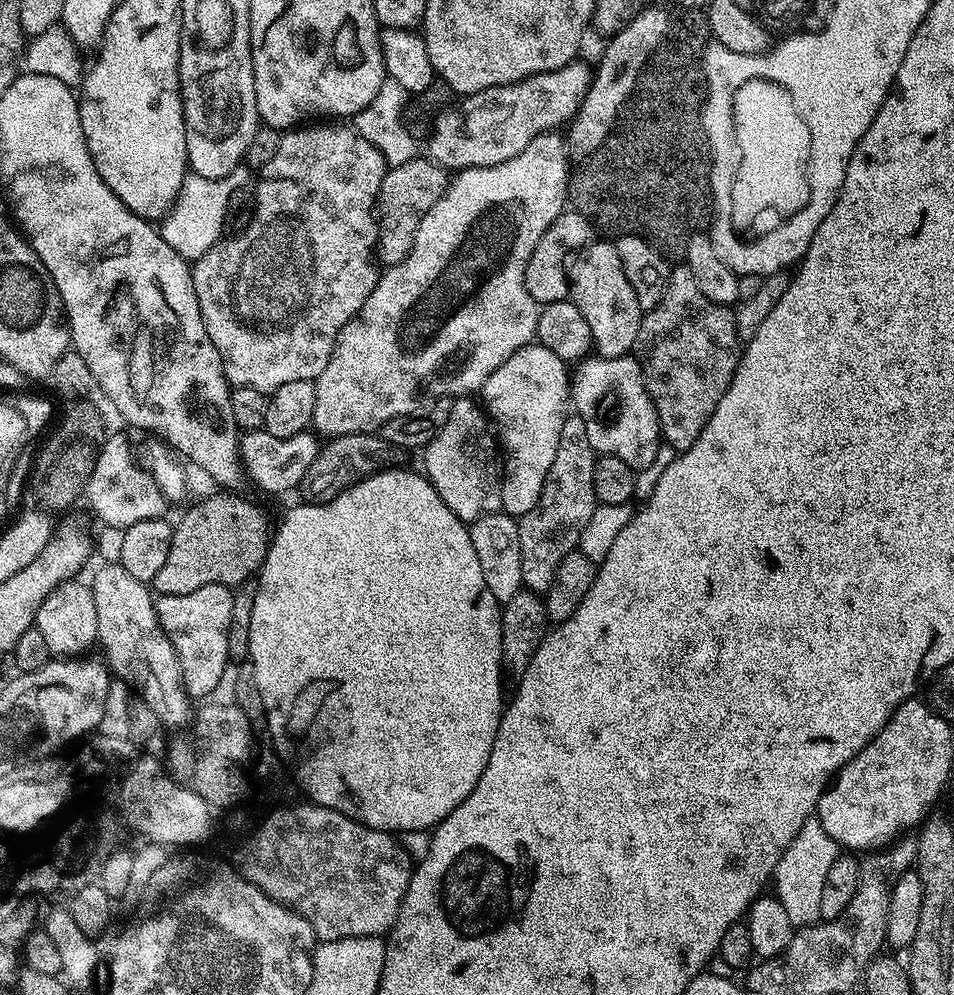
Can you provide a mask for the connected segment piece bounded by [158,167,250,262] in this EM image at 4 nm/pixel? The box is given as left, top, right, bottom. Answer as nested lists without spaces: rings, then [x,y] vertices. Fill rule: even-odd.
[[[243,167],[233,170],[229,176],[222,178],[202,178],[195,174],[185,175],[182,186],[176,195],[168,215],[159,225],[161,238],[167,242],[180,257],[189,262],[202,258],[221,239],[220,231],[224,228],[224,219],[230,216],[228,201],[230,194],[239,187],[249,183],[249,173]]]

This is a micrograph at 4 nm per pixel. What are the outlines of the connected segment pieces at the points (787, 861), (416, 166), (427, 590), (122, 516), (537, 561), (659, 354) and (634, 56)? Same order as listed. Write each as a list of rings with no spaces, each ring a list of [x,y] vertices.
[[[819,817],[807,819],[794,842],[783,852],[782,858],[773,873],[775,895],[782,902],[793,927],[808,927],[819,921],[822,890],[830,866],[839,855],[840,848],[822,829]]]
[[[417,158],[410,162],[402,162],[402,166],[394,166],[385,171],[378,197],[376,252],[381,265],[391,266],[406,258],[406,254],[412,249],[414,234],[422,218],[428,213],[430,206],[434,206],[434,202],[442,198],[449,183],[449,173],[431,158]]]
[[[388,466],[383,472],[376,472],[372,476],[365,476],[364,479],[357,480],[343,492],[339,492],[333,500],[328,500],[324,504],[300,502],[297,508],[290,509],[285,514],[280,529],[277,532],[275,529],[264,564],[258,573],[249,636],[248,660],[252,665],[252,677],[258,686],[258,694],[262,698],[266,732],[272,735],[273,746],[271,745],[271,747],[278,753],[281,761],[296,760],[296,780],[304,787],[304,792],[308,795],[305,797],[313,804],[320,804],[338,814],[346,814],[346,818],[356,820],[359,824],[365,824],[367,828],[393,834],[435,828],[467,798],[470,790],[474,790],[474,786],[478,786],[478,778],[482,778],[482,770],[486,770],[486,762],[490,762],[490,750],[494,750],[494,738],[500,729],[500,717],[506,704],[505,697],[500,697],[500,680],[502,684],[500,659],[502,658],[502,634],[504,633],[504,628],[500,624],[502,606],[496,601],[494,594],[490,594],[490,586],[486,586],[486,578],[482,578],[482,565],[478,563],[478,554],[474,554],[474,542],[468,533],[469,525],[465,521],[459,520],[454,514],[454,510],[450,510],[450,506],[446,506],[446,502],[442,502],[442,498],[438,498],[438,490],[434,490],[427,475],[417,472],[411,472],[408,468]]]
[[[109,435],[100,447],[94,470],[88,479],[86,501],[105,528],[129,528],[134,522],[159,520],[165,515],[166,501],[155,477],[136,461],[132,444],[124,436]]]
[[[565,415],[562,434],[558,434],[558,454],[554,454],[554,466],[550,466],[550,474],[542,486],[542,494],[534,510],[518,520],[522,578],[527,591],[547,593],[550,582],[554,582],[558,562],[562,562],[566,554],[577,551],[582,530],[586,527],[586,522],[590,522],[590,514],[594,514],[598,503],[592,481],[597,455],[590,446],[590,438],[586,438],[586,422],[582,422],[578,415]]]
[[[684,263],[677,264],[668,274],[668,285],[658,306],[647,309],[641,315],[634,355],[640,364],[646,390],[654,402],[654,410],[658,414],[663,443],[669,444],[677,454],[688,452],[690,446],[698,442],[698,434],[706,430],[710,414],[718,410],[718,402],[722,402],[722,394],[726,394],[740,364],[742,341],[736,329],[735,311],[727,304],[710,302],[710,298],[706,298],[706,294],[698,290],[694,274],[690,274]]]
[[[653,6],[640,14],[638,12],[625,24],[628,25],[605,46],[600,61],[594,64],[592,84],[582,98],[580,109],[567,125],[566,148],[573,157],[592,156],[594,150],[598,150],[598,146],[612,132],[616,115],[620,113],[621,106],[636,89],[636,79],[643,72],[645,62],[650,59],[656,47],[664,41],[664,37],[668,34],[667,14],[665,9],[659,6]]]

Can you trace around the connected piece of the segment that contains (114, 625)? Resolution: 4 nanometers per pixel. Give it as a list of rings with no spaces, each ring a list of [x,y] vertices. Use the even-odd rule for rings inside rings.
[[[104,562],[99,566],[96,577],[90,580],[90,587],[98,614],[96,639],[99,647],[104,647],[103,659],[107,667],[134,690],[166,726],[182,723],[188,716],[190,697],[180,682],[174,646],[170,646],[156,617],[156,602],[149,585],[138,582],[138,578],[130,578],[119,563]]]

